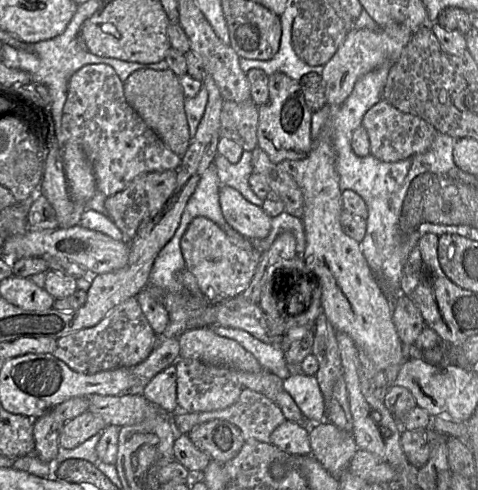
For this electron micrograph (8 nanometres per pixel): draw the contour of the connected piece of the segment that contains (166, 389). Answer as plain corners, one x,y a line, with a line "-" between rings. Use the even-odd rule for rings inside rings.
172,365
157,373
143,388
141,394
164,412
174,414
178,410
175,367

